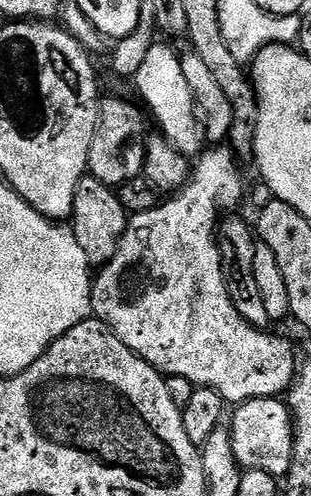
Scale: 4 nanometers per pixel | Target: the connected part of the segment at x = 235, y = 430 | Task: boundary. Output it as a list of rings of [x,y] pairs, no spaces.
[[[254,398],[248,402],[234,407],[235,415],[231,418],[229,429],[231,431],[231,451],[239,461],[243,470],[260,470],[269,472],[275,478],[286,479],[289,464],[293,456],[293,440],[295,439],[295,423],[291,411],[287,409],[286,401],[279,398]]]

